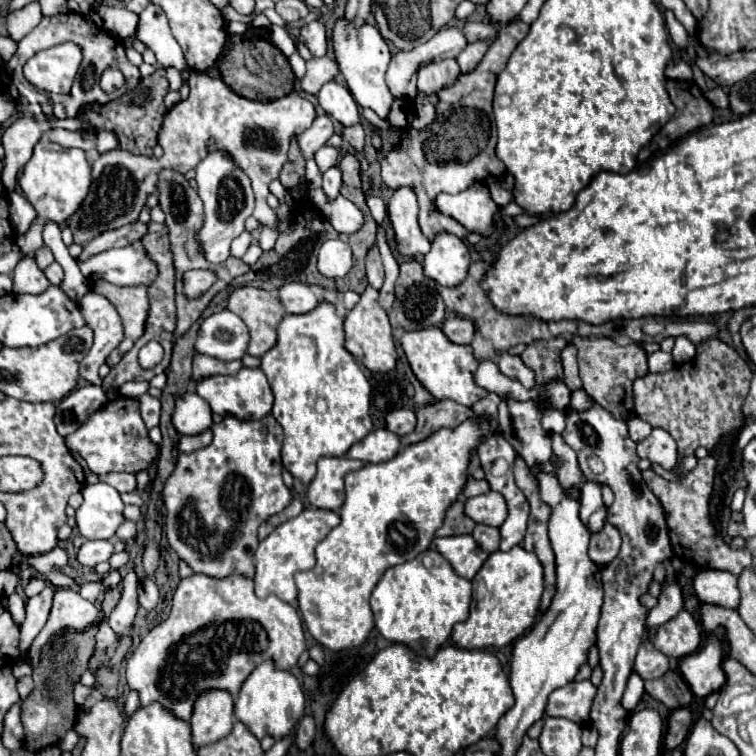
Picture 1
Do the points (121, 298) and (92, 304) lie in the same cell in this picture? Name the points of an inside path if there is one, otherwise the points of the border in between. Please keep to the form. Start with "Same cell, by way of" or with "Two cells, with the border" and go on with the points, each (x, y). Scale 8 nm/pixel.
Two cells, with the border (90, 290), (97, 292), (97, 295), (105, 296), (105, 299), (108, 299), (113, 304), (122, 321), (124, 339), (116, 349), (110, 352), (106, 364)

